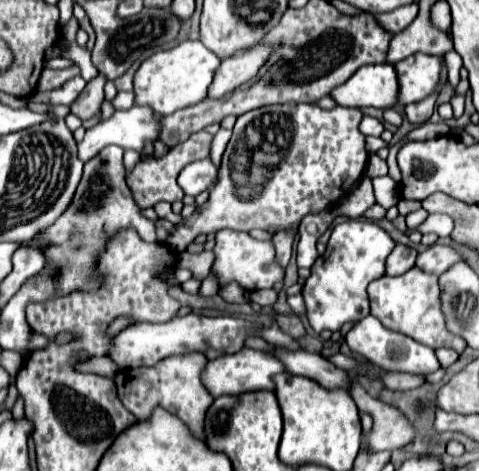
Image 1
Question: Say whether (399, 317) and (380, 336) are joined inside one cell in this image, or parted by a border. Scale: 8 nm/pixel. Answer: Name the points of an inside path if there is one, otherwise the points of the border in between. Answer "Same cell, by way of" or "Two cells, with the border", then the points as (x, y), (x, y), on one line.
Two cells, with the border (371, 314), (376, 319), (379, 319), (388, 329), (404, 333), (404, 335), (408, 335), (408, 337), (424, 343), (424, 345), (429, 345), (435, 350)

